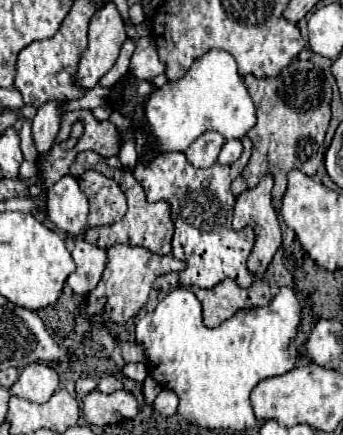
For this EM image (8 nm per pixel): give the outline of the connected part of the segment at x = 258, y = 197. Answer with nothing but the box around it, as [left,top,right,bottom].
[233,173,281,275]

